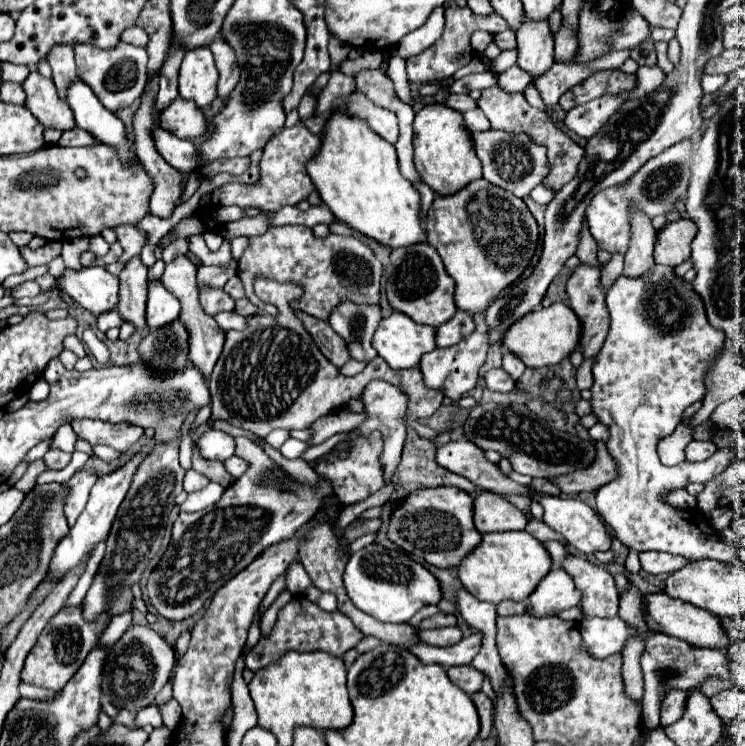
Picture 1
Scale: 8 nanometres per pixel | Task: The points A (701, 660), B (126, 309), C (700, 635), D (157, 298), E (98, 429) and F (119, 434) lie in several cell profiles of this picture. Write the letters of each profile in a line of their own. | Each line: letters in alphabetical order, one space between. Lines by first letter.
A
B
C
D
E F

